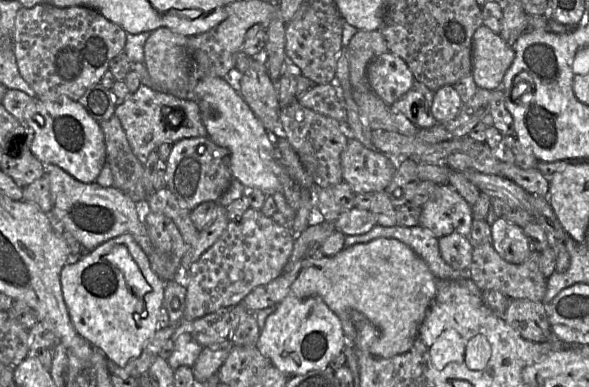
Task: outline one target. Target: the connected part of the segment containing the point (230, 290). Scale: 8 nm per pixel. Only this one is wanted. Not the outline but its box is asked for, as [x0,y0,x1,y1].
[149,208,296,346]

